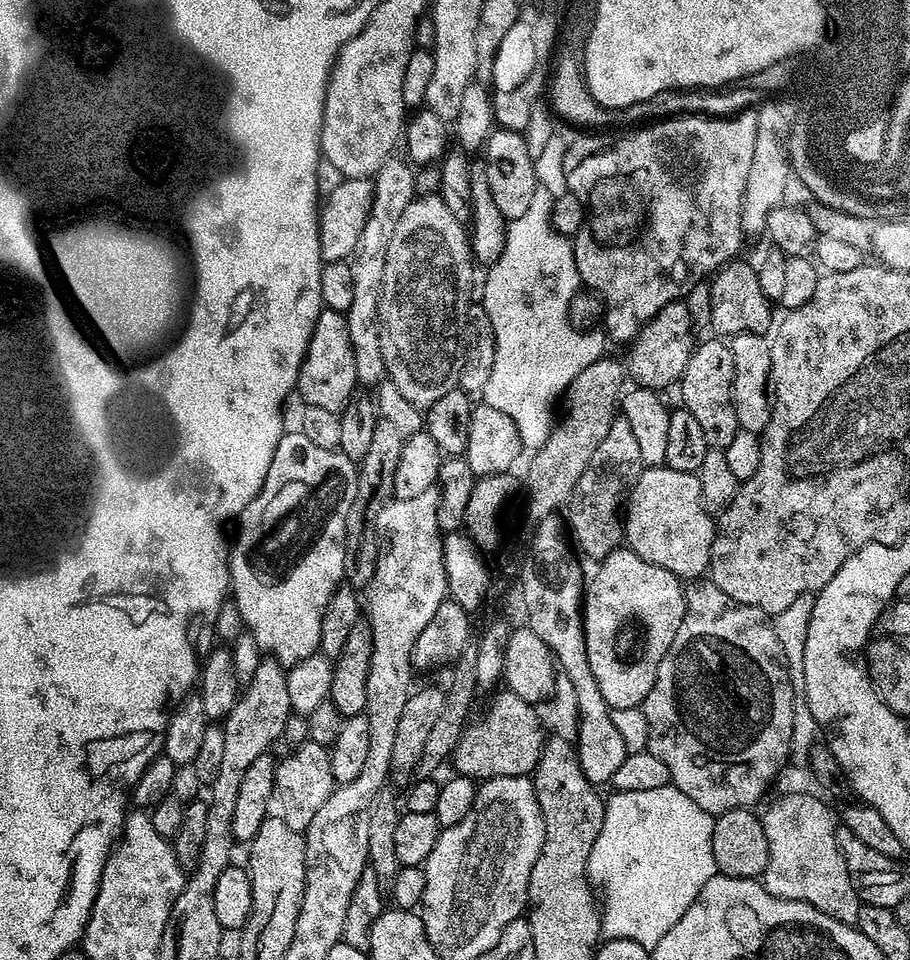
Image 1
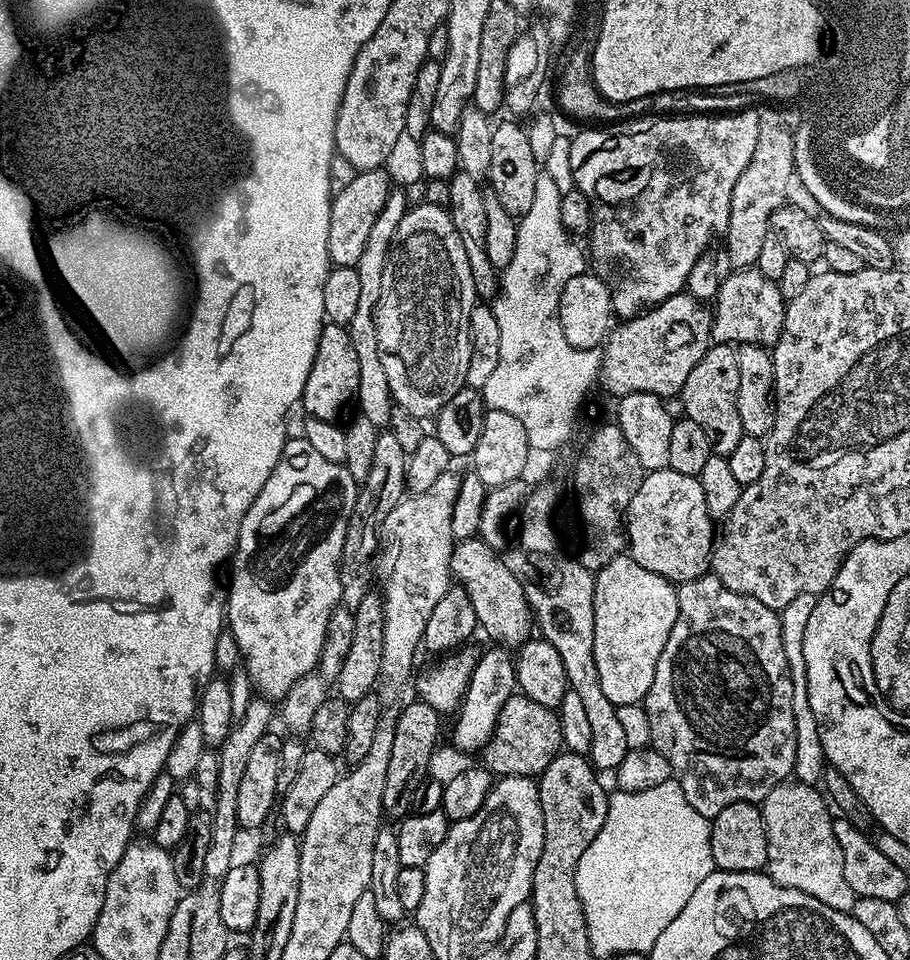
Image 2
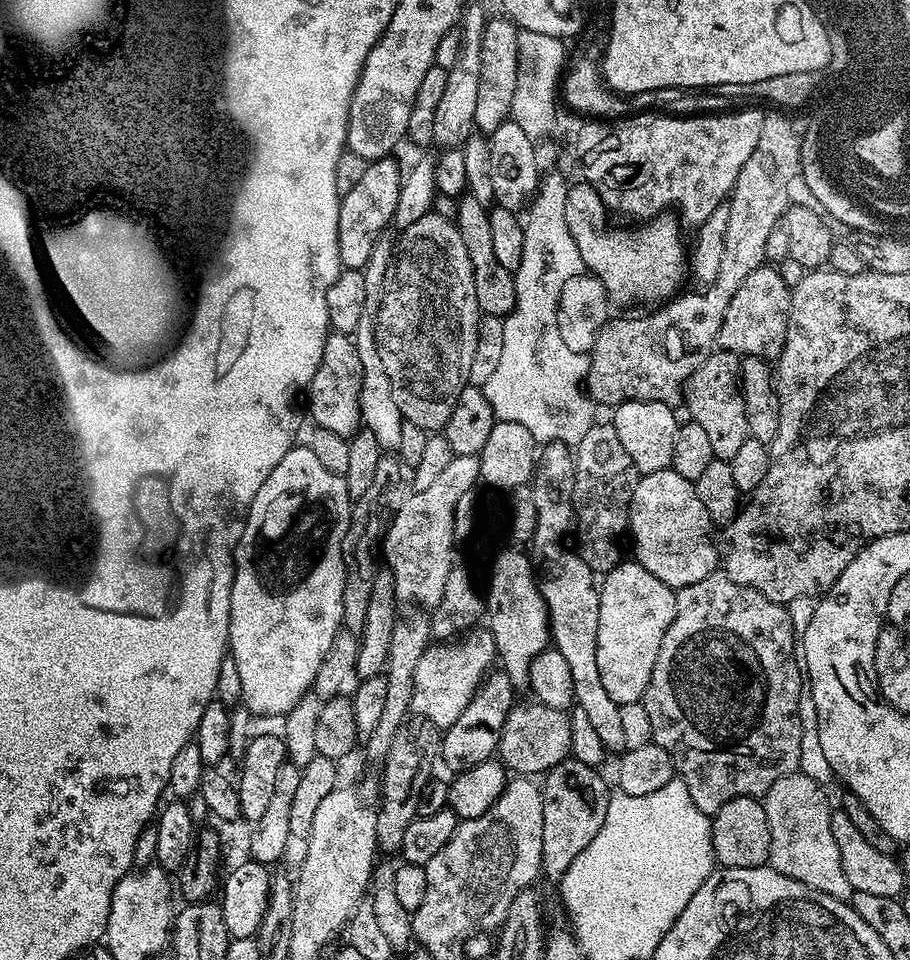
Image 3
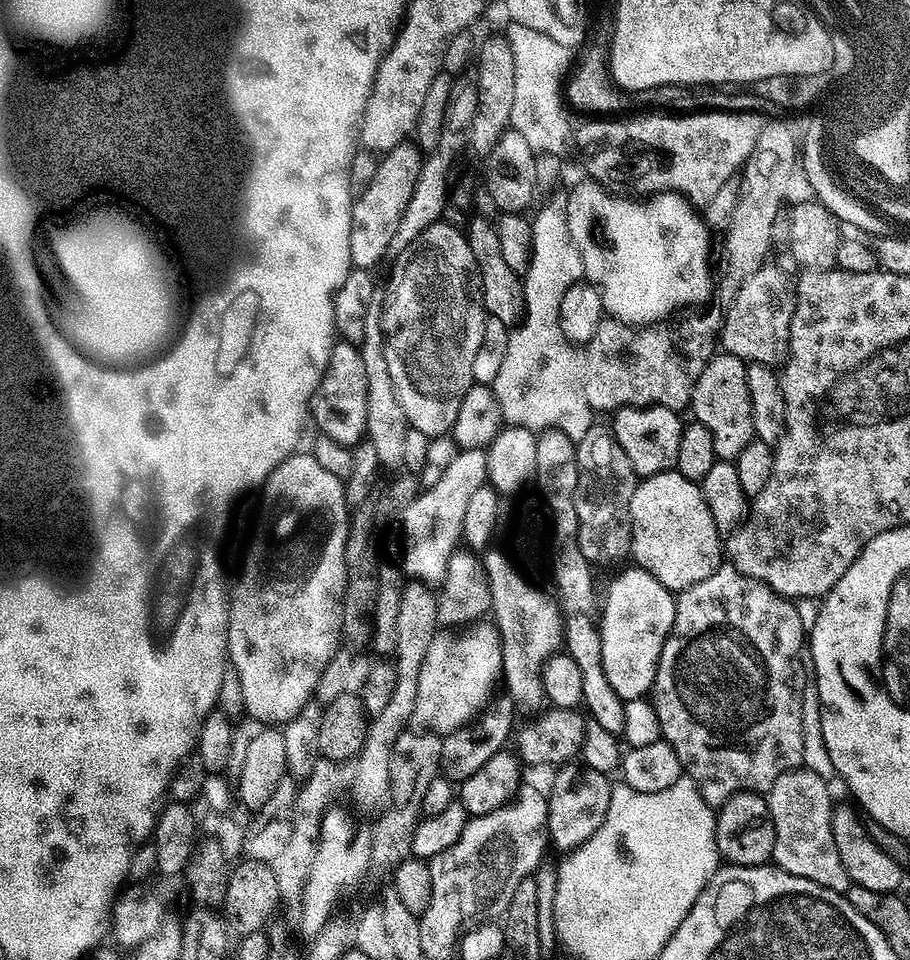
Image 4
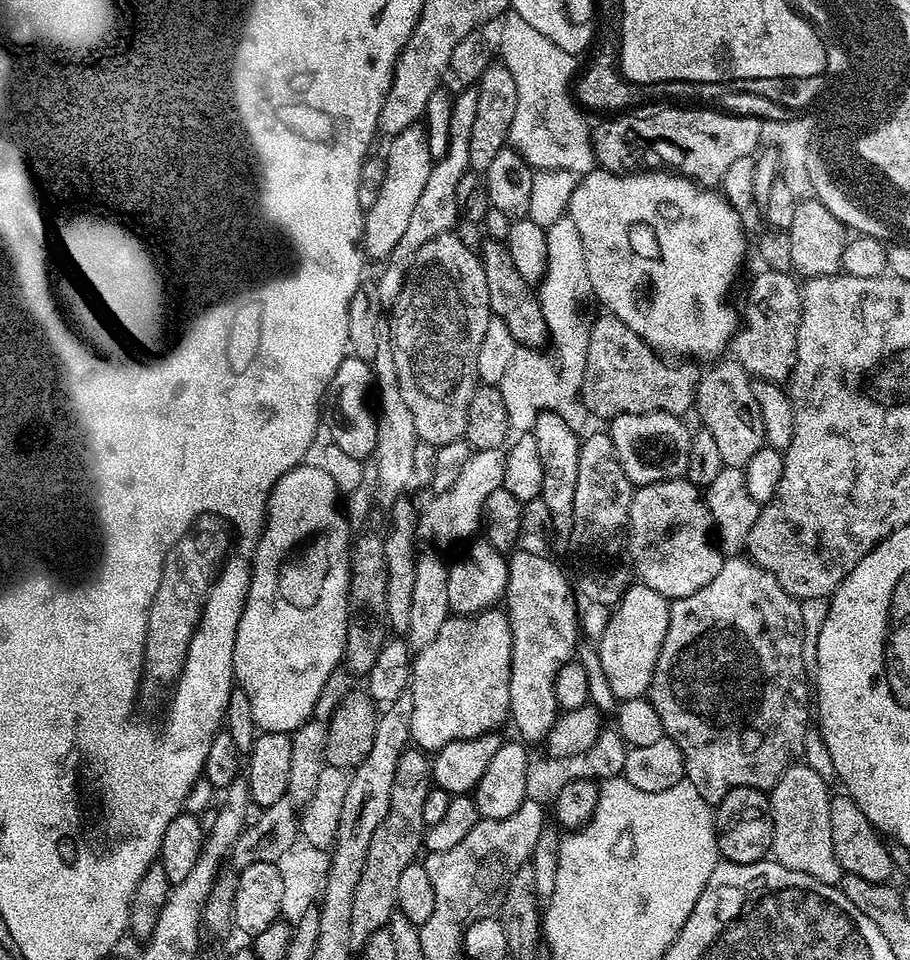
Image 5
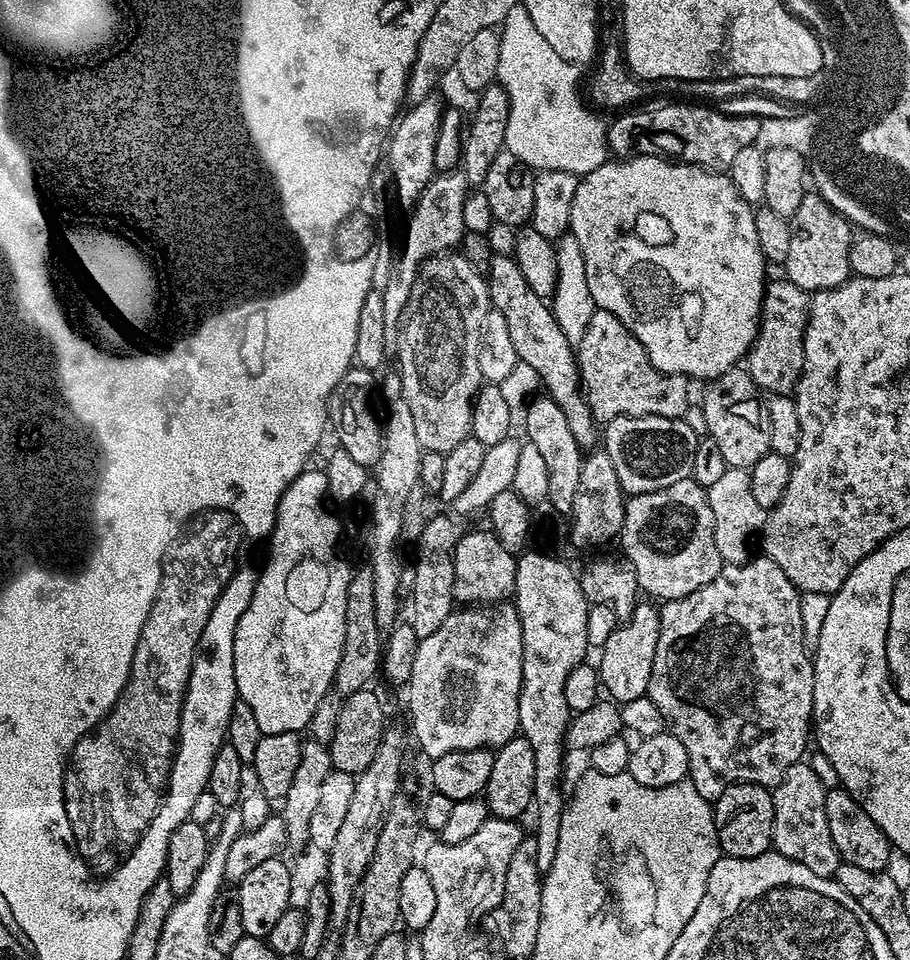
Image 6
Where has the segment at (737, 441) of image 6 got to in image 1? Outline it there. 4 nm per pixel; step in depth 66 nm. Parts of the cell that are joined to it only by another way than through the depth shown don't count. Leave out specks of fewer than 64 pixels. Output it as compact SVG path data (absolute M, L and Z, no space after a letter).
M720 338L704 340L693 347L690 358L686 362L686 370L678 381L680 388L679 403L690 414L694 414L699 428L706 434L709 448L730 446L734 434L742 431L738 422L738 414L734 414L732 387L734 386L734 354L730 354L730 346Z

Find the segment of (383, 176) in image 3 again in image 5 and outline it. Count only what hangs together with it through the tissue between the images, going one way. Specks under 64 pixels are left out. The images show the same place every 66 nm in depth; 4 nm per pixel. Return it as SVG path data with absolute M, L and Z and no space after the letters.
M414 123L397 136L391 137L392 144L386 151L385 177L376 191L374 202L367 205L364 214L364 230L362 233L362 251L369 261L387 260L394 246L398 246L410 217L414 215L414 205L426 186L426 178L430 178L430 170L434 163L428 145L427 131L419 123Z

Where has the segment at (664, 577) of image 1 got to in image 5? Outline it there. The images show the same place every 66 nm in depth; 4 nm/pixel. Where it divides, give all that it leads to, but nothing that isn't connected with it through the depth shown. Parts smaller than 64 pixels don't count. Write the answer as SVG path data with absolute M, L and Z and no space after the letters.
M636 582L611 609L612 617L600 636L598 651L602 674L606 674L606 682L610 682L610 690L614 690L617 701L641 699L652 685L654 666L658 666L658 654L668 629L669 607L670 601L665 596Z

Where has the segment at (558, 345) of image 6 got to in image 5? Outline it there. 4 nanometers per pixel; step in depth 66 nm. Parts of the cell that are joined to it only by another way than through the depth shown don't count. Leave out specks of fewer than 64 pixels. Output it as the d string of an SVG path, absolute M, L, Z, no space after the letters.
M485 239L478 249L480 261L484 264L486 274L486 290L490 298L493 316L502 318L506 326L510 326L510 334L514 334L517 345L525 348L545 347L548 340L550 322L542 314L542 306L537 289L518 275L514 262L510 259L510 250L502 240Z

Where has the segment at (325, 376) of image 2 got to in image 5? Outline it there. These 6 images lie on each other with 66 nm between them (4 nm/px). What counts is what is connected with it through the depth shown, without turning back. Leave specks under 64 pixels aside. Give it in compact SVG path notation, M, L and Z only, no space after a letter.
M348 354L345 355L344 361L338 366L338 370L334 374L334 378L332 379L332 383L329 384L328 390L326 393L326 404L328 404L332 408L336 408L332 412L332 436L330 436L331 443L336 444L338 446L338 450L343 450L344 453L350 454L350 458L358 458L361 462L367 461L369 457L373 455L376 451L376 443L378 442L378 426L376 425L376 417L377 413L374 411L373 405L372 408L368 405L368 396L370 400L370 393L374 388L374 377L372 375L372 365L369 361L363 360L362 358L358 358L357 356Z

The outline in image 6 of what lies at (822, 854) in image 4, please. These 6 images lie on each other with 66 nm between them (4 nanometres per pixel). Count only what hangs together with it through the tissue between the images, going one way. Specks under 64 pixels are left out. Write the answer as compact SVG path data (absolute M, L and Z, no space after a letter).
M801 762L790 766L790 770L786 770L786 774L782 778L782 782L777 784L772 792L772 801L774 802L774 826L772 827L772 848L780 852L786 858L790 858L794 862L802 862L802 866L806 866L813 874L819 876L835 877L838 866L842 863L838 850L834 846L834 838L830 838L830 826L826 823L826 790L822 786L822 782L818 782L818 774L814 774L811 763Z

